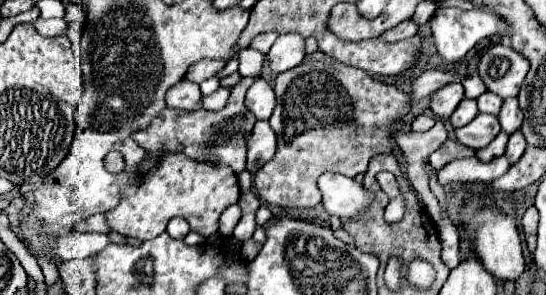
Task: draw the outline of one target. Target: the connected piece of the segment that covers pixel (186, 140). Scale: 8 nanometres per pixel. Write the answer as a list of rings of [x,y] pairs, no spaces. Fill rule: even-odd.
[[[243,77],[232,87],[229,103],[221,111],[185,111],[185,109],[169,109],[165,107],[145,129],[135,131],[131,137],[135,143],[139,143],[147,151],[181,151],[187,157],[195,161],[209,161],[209,163],[221,163],[235,169],[235,173],[241,173],[245,169],[245,139],[253,131],[255,115],[245,107],[245,93],[255,83],[255,77]]]

